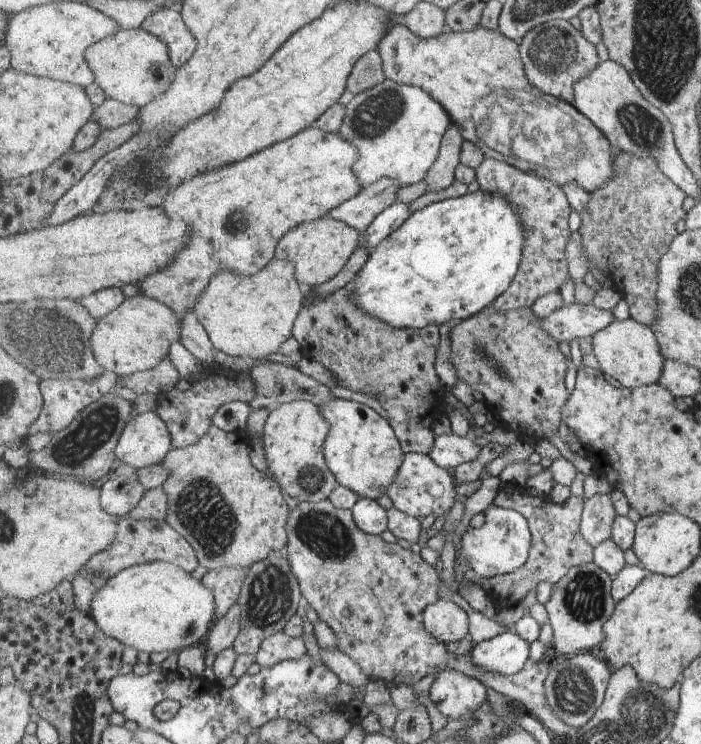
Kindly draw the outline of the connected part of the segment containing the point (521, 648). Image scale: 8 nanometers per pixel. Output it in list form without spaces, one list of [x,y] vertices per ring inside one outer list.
[[[504,632],[484,640],[471,652],[473,662],[494,673],[517,674],[530,665],[531,643],[517,632]]]

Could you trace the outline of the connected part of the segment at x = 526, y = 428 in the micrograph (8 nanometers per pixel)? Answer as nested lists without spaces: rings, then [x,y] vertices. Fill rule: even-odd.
[[[491,305],[478,315],[462,321],[451,333],[451,360],[458,368],[460,380],[469,384],[474,393],[481,394],[489,410],[498,416],[498,420],[505,420],[511,431],[519,431],[521,436],[525,433],[529,438],[548,438],[560,448],[562,455],[573,462],[577,454],[567,441],[559,437],[559,426],[564,420],[564,406],[569,400],[569,390],[565,386],[567,358],[561,352],[558,340],[544,329],[542,319],[532,307],[504,311]]]

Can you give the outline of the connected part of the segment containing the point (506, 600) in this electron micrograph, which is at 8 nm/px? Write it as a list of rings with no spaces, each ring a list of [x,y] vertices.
[[[515,485],[499,490],[492,504],[525,514],[536,534],[536,540],[528,561],[519,570],[481,582],[481,587],[488,597],[501,603],[502,607],[510,603],[519,604],[533,588],[537,590],[541,582],[550,582],[555,586],[573,567],[593,563],[595,548],[589,544],[580,529],[585,503],[586,499],[583,496],[570,496],[562,505],[554,504],[547,498],[533,496],[527,487]]]

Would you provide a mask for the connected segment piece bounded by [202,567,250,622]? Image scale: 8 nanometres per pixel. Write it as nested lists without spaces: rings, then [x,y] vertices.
[[[225,567],[219,570],[208,571],[202,581],[213,589],[216,596],[216,620],[224,617],[231,607],[238,602],[244,585],[244,580],[248,577],[250,568]]]

